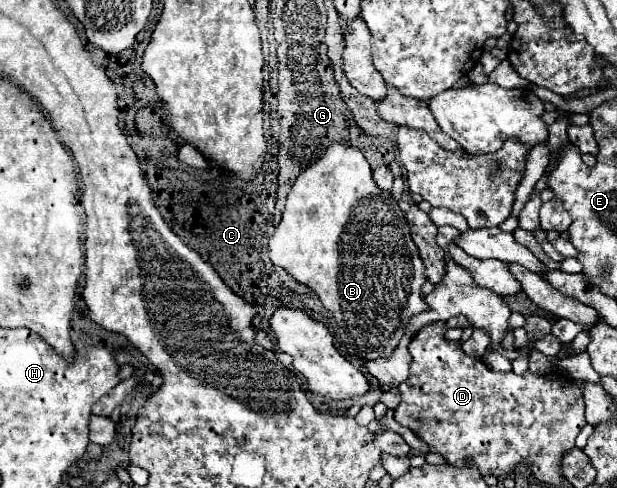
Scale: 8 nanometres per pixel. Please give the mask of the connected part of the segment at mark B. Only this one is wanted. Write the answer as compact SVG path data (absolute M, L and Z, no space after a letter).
M333 143L319 161L299 173L287 197L283 219L269 239L269 257L319 295L325 309L333 313L341 339L347 341L345 353L353 357L389 357L405 335L409 319L427 309L421 295L421 287L427 281L425 265L411 239L405 213L391 193L375 185L367 159L355 147Z

